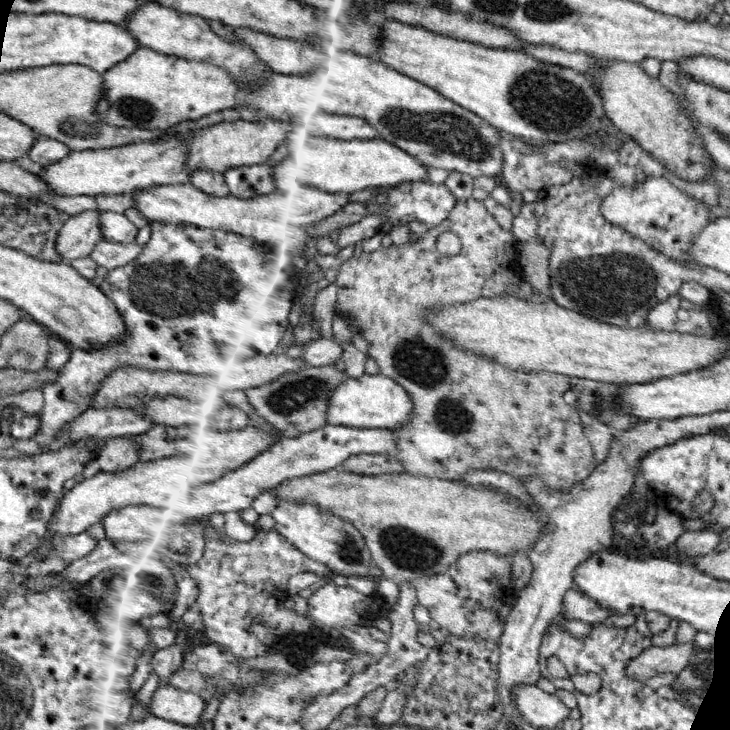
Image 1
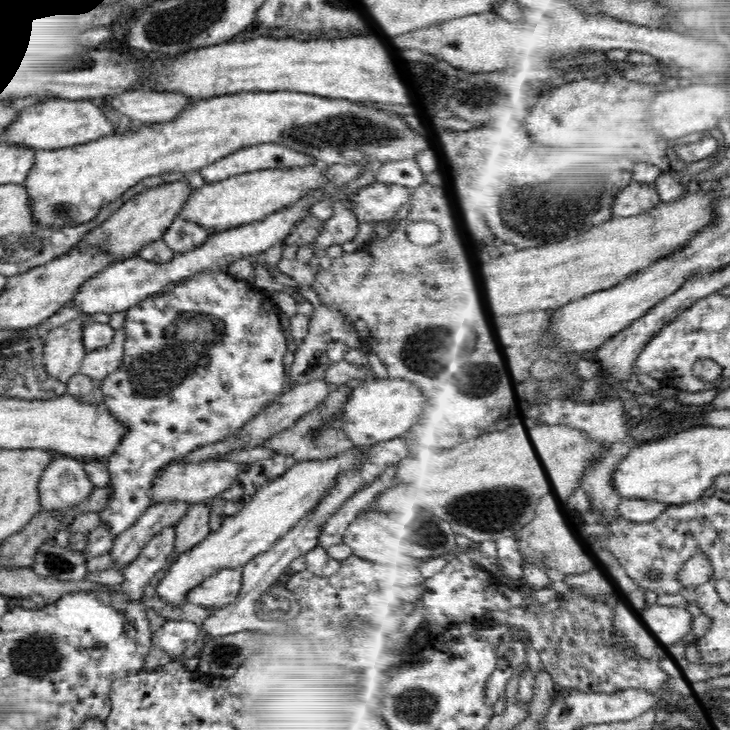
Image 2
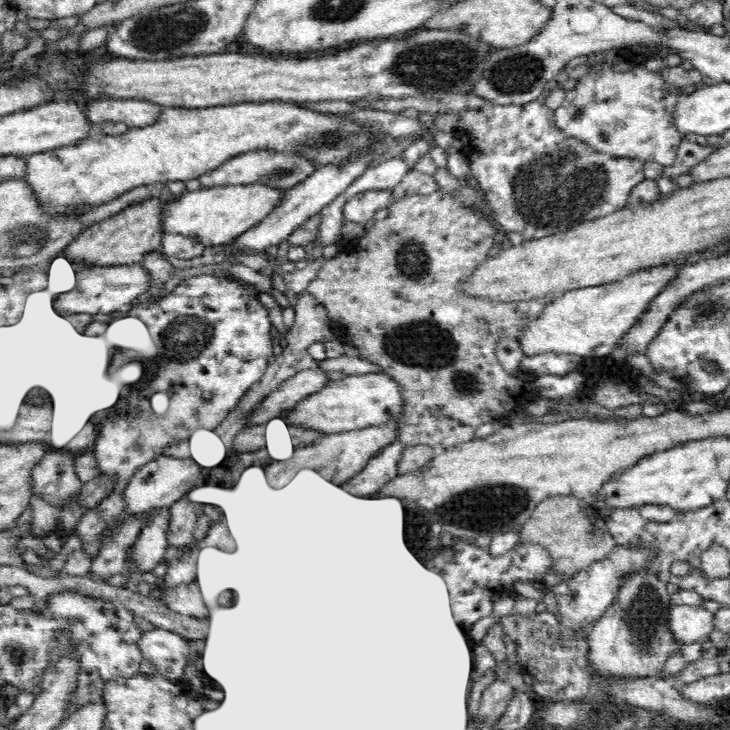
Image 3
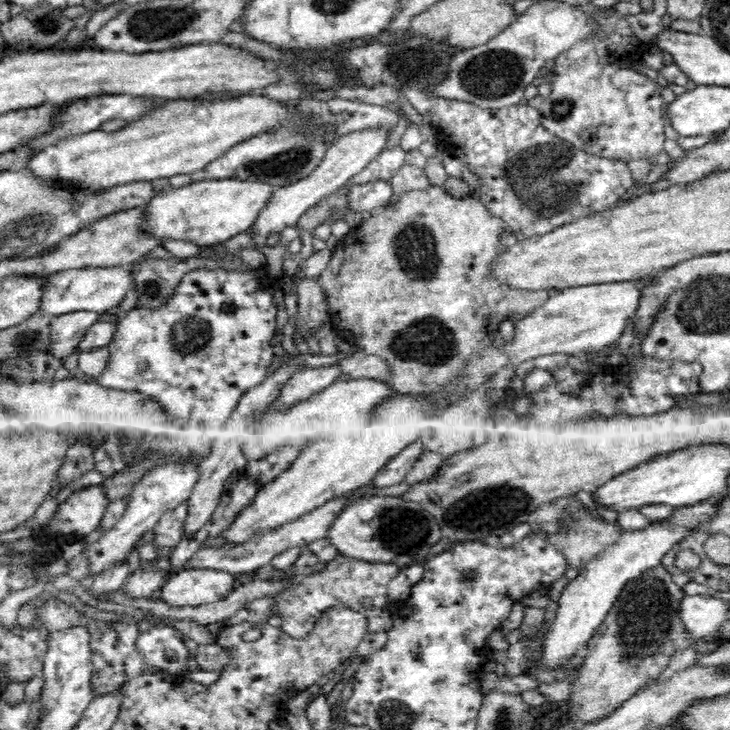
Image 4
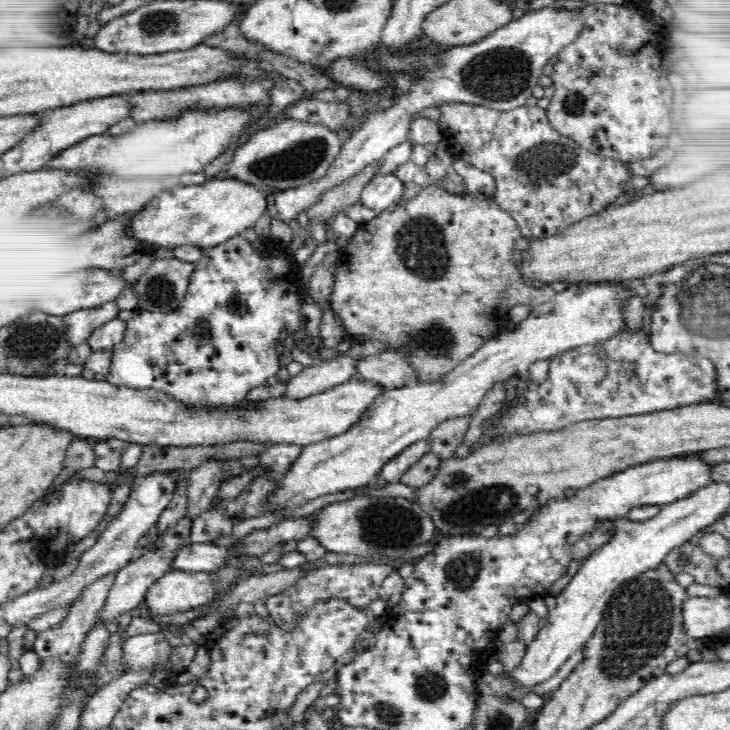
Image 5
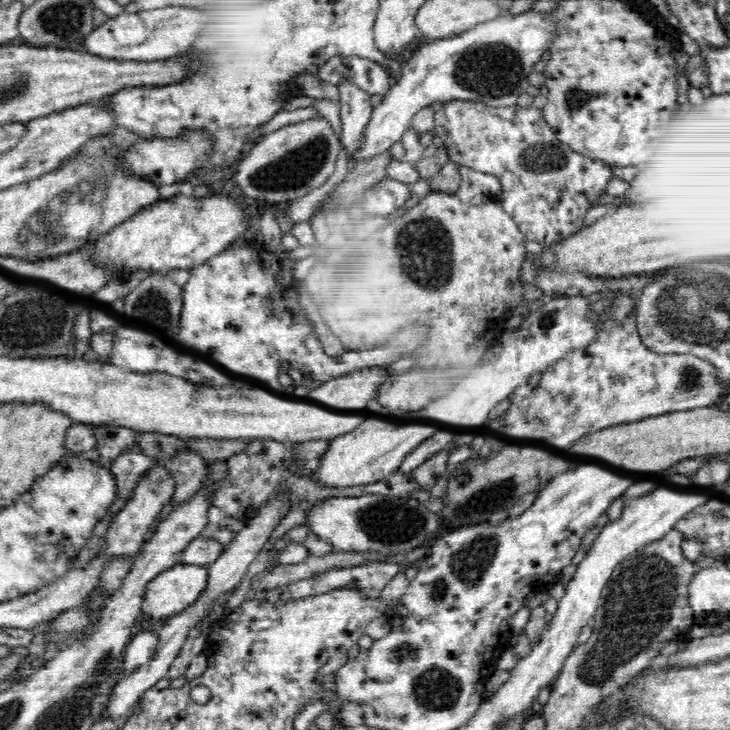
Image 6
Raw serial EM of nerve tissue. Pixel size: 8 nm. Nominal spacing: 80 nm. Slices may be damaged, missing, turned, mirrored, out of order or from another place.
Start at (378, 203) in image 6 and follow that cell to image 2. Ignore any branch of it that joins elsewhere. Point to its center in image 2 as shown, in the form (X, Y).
(375, 204)

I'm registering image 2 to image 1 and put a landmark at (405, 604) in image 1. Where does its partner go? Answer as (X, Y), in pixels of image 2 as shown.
(510, 565)

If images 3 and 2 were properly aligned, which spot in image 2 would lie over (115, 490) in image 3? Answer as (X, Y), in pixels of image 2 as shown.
(132, 492)

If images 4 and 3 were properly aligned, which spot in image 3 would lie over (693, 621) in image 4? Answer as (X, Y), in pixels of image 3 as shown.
(692, 631)

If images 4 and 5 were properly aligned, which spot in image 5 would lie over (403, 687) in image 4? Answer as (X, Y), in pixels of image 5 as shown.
(397, 687)

